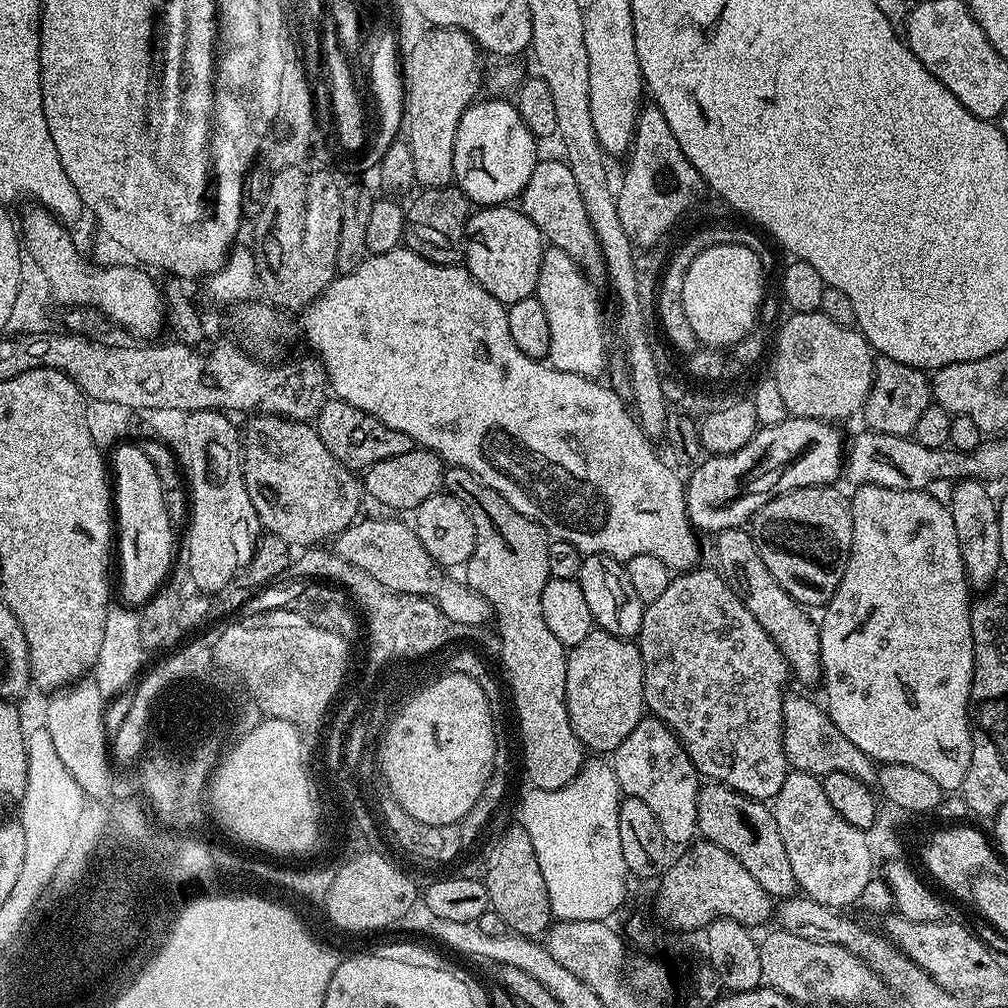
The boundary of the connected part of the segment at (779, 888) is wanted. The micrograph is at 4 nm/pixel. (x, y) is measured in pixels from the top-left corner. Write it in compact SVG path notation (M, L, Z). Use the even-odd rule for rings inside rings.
M708 782L701 787L696 799L696 813L697 833L707 843L717 844L722 850L738 858L738 862L742 862L742 866L746 866L746 870L754 874L754 882L758 882L758 886L762 886L762 890L766 890L769 896L787 898L797 895L794 872L790 868L773 809L767 803L751 800L750 797L727 788L725 784Z

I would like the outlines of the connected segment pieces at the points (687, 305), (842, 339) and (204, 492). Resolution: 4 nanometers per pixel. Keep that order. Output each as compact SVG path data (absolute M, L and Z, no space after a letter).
M719 244L702 250L690 262L682 282L682 306L688 323L689 333L701 340L701 345L712 350L728 350L741 343L744 336L756 324L760 312L760 299L764 296L764 264L761 253L750 250L741 244Z
M792 312L789 320L780 328L776 336L776 372L774 378L778 382L778 390L786 401L786 410L792 416L841 422L859 413L864 407L866 398L872 389L872 375L876 369L876 361L868 339L855 327L847 328L838 322L830 322L824 313Z
M220 410L210 412L189 412L183 417L184 420L184 452L188 455L188 464L186 460L186 480L190 485L190 519L186 525L186 533L188 532L188 576L192 579L192 584L197 593L200 594L217 594L223 593L236 580L245 568L253 560L256 553L258 541L261 539L262 525L258 514L254 510L254 502L250 502L250 494L244 485L244 461L242 459L242 436L240 440L240 432L232 425L233 417L225 414Z

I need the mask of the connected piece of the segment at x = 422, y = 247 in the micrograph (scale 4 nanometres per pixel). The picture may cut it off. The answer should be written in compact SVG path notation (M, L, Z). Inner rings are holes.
M424 188L421 196L404 213L403 243L414 254L435 264L459 265L464 258L464 228L468 225L470 201L459 188Z

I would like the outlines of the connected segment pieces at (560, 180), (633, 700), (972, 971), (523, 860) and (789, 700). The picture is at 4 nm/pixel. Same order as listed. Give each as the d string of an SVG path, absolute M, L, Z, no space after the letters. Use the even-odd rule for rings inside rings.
M539 159L534 173L518 197L518 207L526 214L526 218L530 218L530 222L534 222L534 226L538 226L545 241L557 252L565 252L589 277L605 275L599 238L587 216L583 196L578 190L573 172L565 161Z
M594 630L578 642L578 646L567 649L568 661L566 662L566 710L568 721L578 734L578 738L584 743L585 749L594 751L596 754L611 754L616 751L622 742L638 726L638 722L645 719L644 707L644 663L640 653L639 643L631 639L615 636L609 632Z
M888 914L883 917L883 935L893 944L909 955L933 981L938 983L947 992L963 994L962 992L978 992L985 994L992 988L992 982L997 975L987 970L977 970L970 962L983 963L981 954L982 940L975 936L968 928L960 924L947 924L947 919L934 922L912 922L906 917L897 914ZM954 962L961 962L961 968L953 968Z
M518 822L512 825L497 838L488 852L488 869L482 873L482 879L488 891L488 903L491 911L496 912L506 922L509 933L517 936L540 938L547 933L554 917L550 906L550 894L546 894L546 881L542 878L542 870L538 870L538 854L534 854L534 842L530 842L530 834Z
M785 695L784 698L784 749L789 765L795 771L822 778L826 774L841 772L858 778L869 786L876 784L877 765L834 722L827 711L804 696Z

